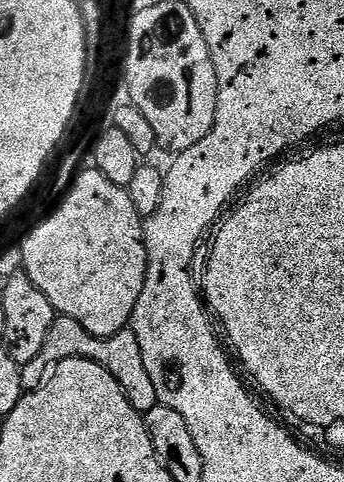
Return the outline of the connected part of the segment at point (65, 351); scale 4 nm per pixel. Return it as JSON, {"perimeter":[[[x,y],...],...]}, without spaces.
{"perimeter":[[[58,315],[47,334],[47,342],[43,342],[43,350],[39,350],[39,355],[35,357],[35,362],[21,365],[25,391],[39,390],[49,379],[57,364],[67,358],[87,358],[91,362],[99,362],[99,366],[103,366],[103,370],[107,370],[107,374],[111,374],[111,378],[115,378],[119,386],[123,386],[123,394],[127,394],[131,406],[135,406],[135,410],[139,413],[149,412],[159,403],[155,385],[151,383],[151,374],[147,374],[147,365],[143,363],[139,338],[135,338],[132,327],[127,327],[114,336],[96,336],[83,330],[83,326],[75,322],[75,318]]]}

